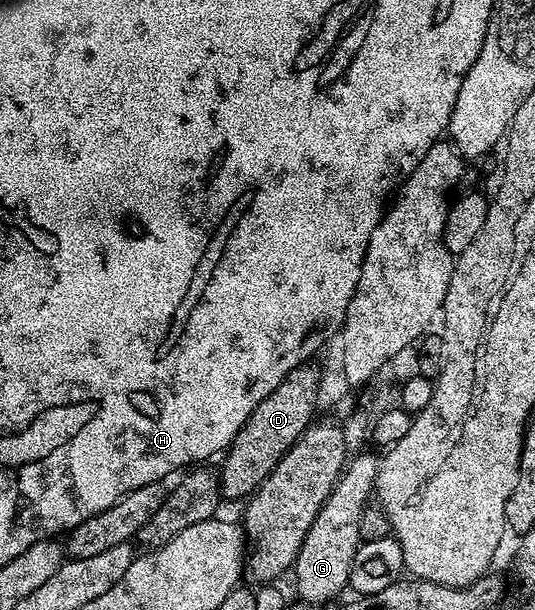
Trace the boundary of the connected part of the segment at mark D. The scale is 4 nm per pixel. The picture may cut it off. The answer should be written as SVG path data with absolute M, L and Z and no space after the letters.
M302 364L297 366L280 382L279 387L274 392L264 398L256 406L255 412L244 422L243 428L239 430L233 442L224 455L224 462L219 467L220 475L220 493L224 499L241 498L244 499L252 495L254 490L260 486L262 480L274 470L275 464L283 457L294 443L298 436L312 425L316 417L315 410L318 409L318 380L319 370L311 364Z

